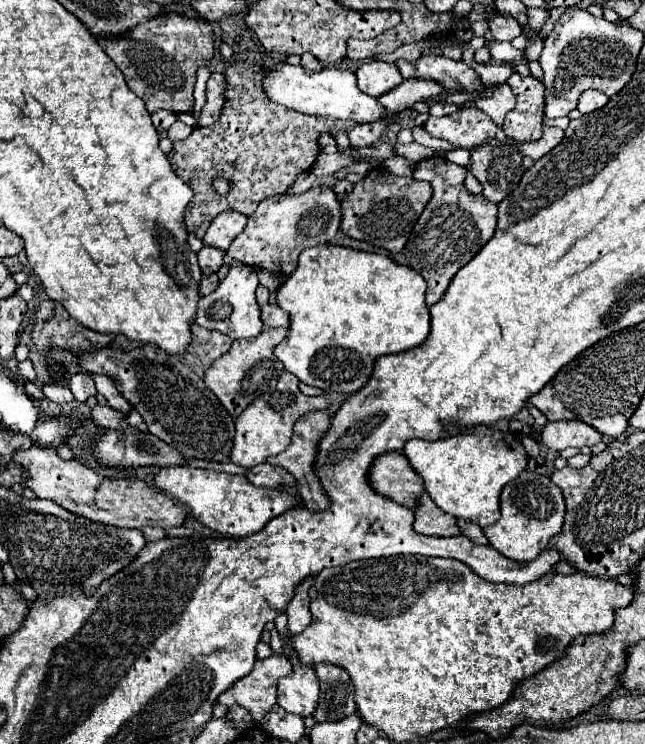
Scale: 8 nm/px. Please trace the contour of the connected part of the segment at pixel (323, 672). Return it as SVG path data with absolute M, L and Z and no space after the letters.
M316 665L316 677L320 681L320 699L314 711L314 719L318 723L340 721L352 713L356 713L354 703L354 685L344 669L336 665Z

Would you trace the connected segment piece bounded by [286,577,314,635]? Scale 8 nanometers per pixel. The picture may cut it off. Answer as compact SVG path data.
M306 577L306 581L300 583L300 587L294 593L294 599L286 607L286 613L288 613L288 629L290 629L292 635L304 631L310 625L310 621L312 621L312 615L310 615L310 609L308 609L308 605L310 605L308 589L310 589L312 581L314 581L314 577Z

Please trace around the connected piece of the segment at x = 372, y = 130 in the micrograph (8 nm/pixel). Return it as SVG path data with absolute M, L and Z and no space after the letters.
M378 121L378 123L374 123L374 125L356 125L356 127L348 133L350 143L352 143L354 147L374 145L374 143L378 143L378 139L380 139L380 135L384 133L386 127L388 127L388 125L386 125L384 121Z

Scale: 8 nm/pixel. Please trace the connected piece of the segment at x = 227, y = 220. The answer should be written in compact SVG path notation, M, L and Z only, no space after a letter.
M224 211L220 213L208 227L202 243L208 247L218 247L218 249L228 249L232 239L242 233L246 227L246 217L238 211Z

